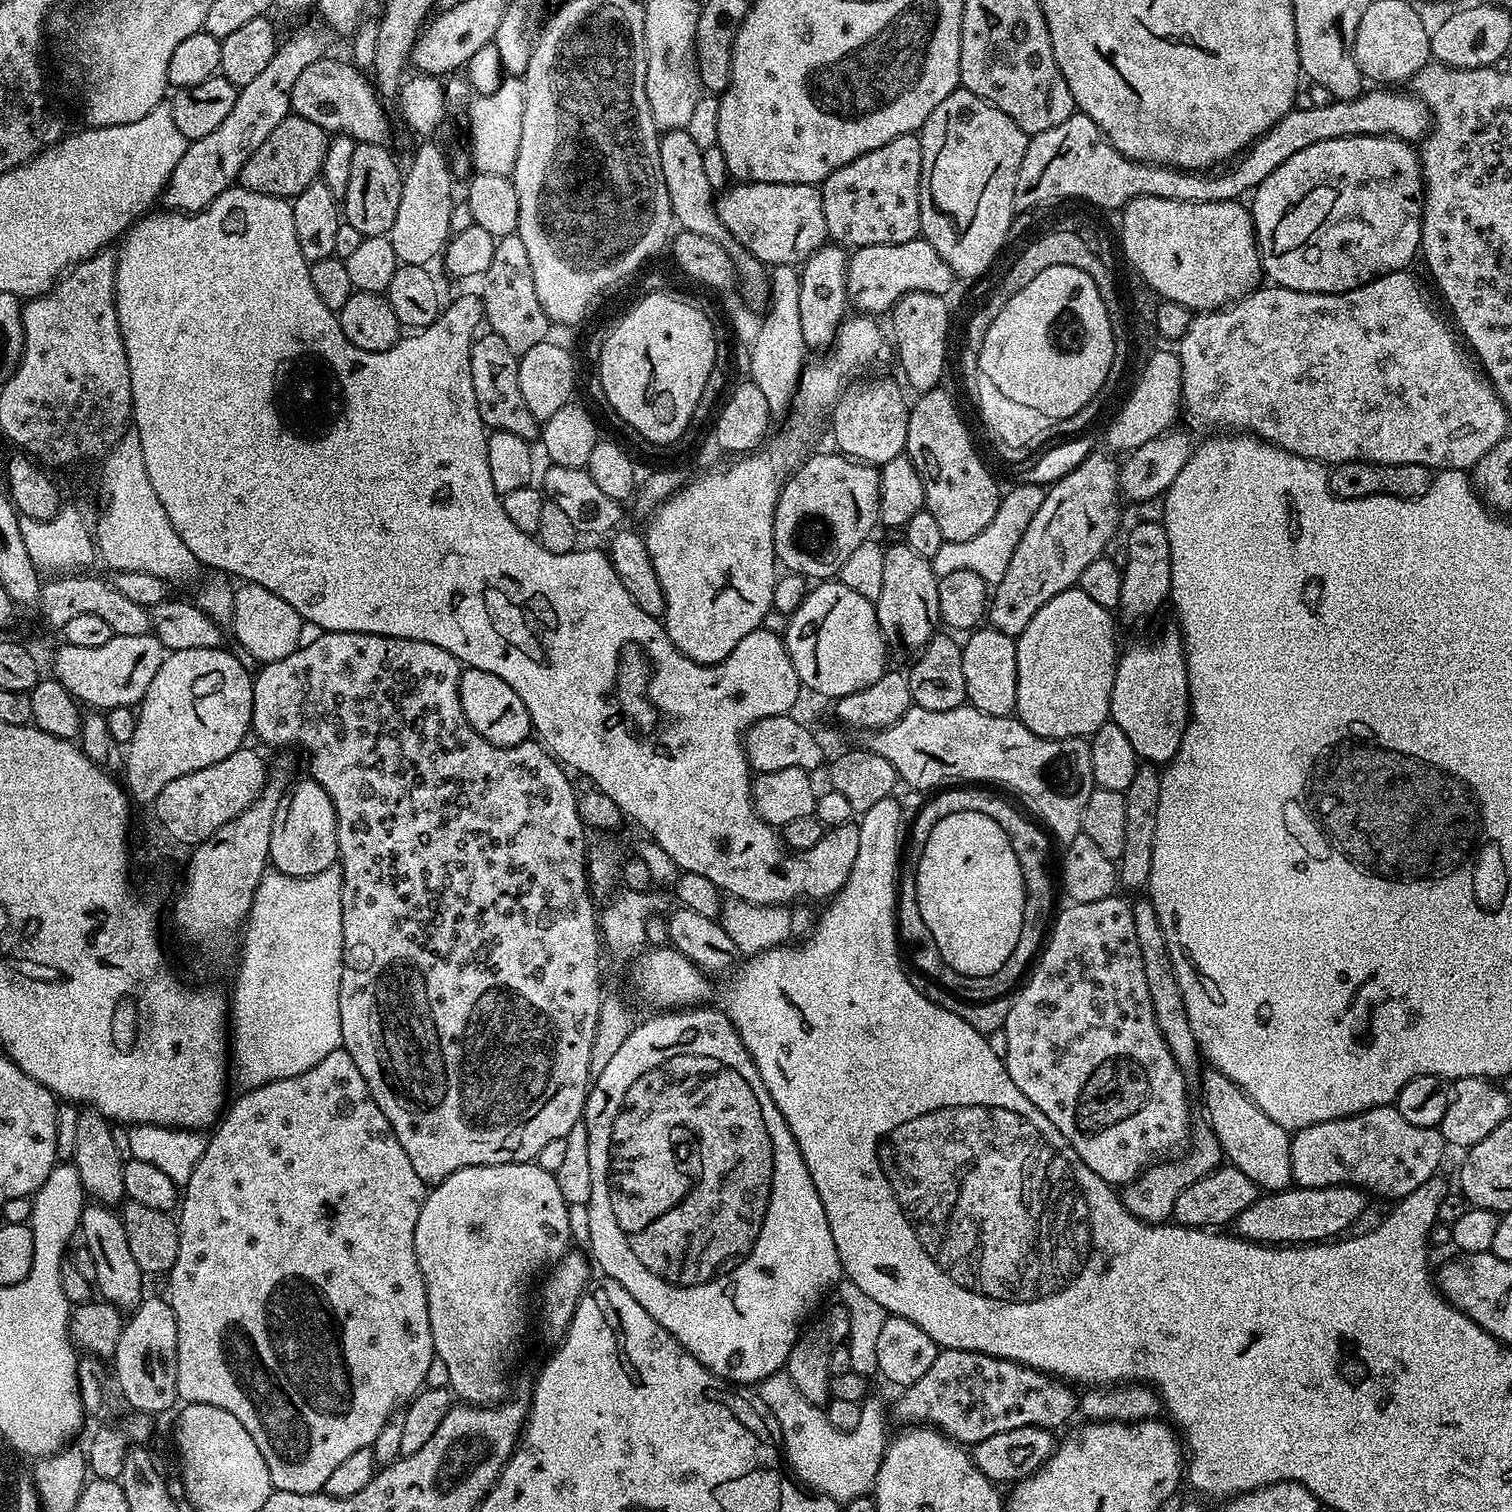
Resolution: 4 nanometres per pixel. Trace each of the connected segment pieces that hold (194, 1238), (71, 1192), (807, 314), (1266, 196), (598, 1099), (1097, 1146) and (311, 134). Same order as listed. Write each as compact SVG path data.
M343 1046L336 1048L334 1054L326 1054L326 1058L322 1058L322 1062L318 1062L318 1066L314 1066L302 1074L275 1080L257 1088L249 1088L240 1095L244 1096L238 1097L233 1104L231 1101L230 1107L223 1113L219 1123L215 1125L216 1133L207 1137L206 1150L200 1161L194 1166L187 1184L183 1185L182 1199L178 1205L178 1213L180 1212L180 1216L178 1215L180 1230L178 1258L166 1274L166 1280L168 1280L166 1299L168 1305L174 1310L174 1318L178 1326L178 1390L176 1395L181 1401L190 1404L218 1406L218 1410L226 1410L226 1414L234 1414L234 1418L238 1418L238 1422L242 1422L242 1426L246 1426L246 1434L250 1434L250 1438L254 1438L254 1446L258 1446L262 1458L266 1458L266 1470L270 1470L270 1482L273 1489L277 1492L310 1494L321 1491L326 1478L330 1478L333 1470L342 1466L342 1462L346 1462L346 1458L350 1458L350 1454L354 1454L354 1450L371 1448L374 1438L378 1438L378 1433L382 1431L382 1426L386 1426L392 1413L397 1411L399 1404L396 1403L399 1400L411 1401L412 1397L425 1387L426 1370L430 1370L434 1349L430 1330L430 1314L428 1313L428 1295L422 1278L422 1270L418 1266L418 1254L414 1250L414 1226L418 1226L418 1214L422 1214L422 1206L425 1198L428 1197L429 1189L422 1182L422 1178L418 1178L418 1173L414 1171L414 1166L410 1163L410 1158L406 1158L406 1150L402 1150L402 1142L398 1142L390 1122L386 1122L386 1114L382 1114L382 1110L378 1110L378 1102L374 1102L374 1098L366 1086L366 1078L362 1078L362 1074L358 1074L358 1066L354 1066L354 1058L350 1058L350 1054Z
M58 1162L50 1170L50 1174L46 1178L46 1182L42 1182L42 1186L31 1197L32 1216L30 1219L30 1227L34 1234L34 1258L32 1266L46 1266L46 1272L52 1272L52 1276L60 1276L60 1266L65 1263L66 1256L64 1251L68 1248L68 1243L72 1240L72 1235L77 1235L80 1227L80 1215L86 1203L86 1193L82 1186L82 1178L78 1174L75 1163Z
M828 242L814 254L810 254L799 269L798 315L802 322L802 338L805 349L827 350L831 348L840 325L846 319L846 313L850 308L846 290L848 257L849 253L841 245Z
M1347 136L1334 138L1326 142L1314 142L1314 146L1306 146L1306 150L1298 150L1294 158L1286 158L1266 182L1262 182L1251 193L1250 211L1256 245L1260 251L1260 266L1265 277L1268 276L1273 285L1286 290L1299 292L1349 292L1368 284L1379 276L1388 276L1391 272L1402 272L1409 267L1412 259L1417 259L1420 252L1420 235L1422 234L1422 218L1424 217L1424 172L1420 169L1420 158L1417 149L1407 140L1397 140L1394 136Z
M689 1006L679 1010L660 1010L652 1014L656 1016L650 1017L649 1020L644 1020L641 1024L639 1021L633 1027L629 1037L626 1038L626 1042L623 1042L622 1046L619 1047L618 1054L614 1054L614 1058L607 1063L606 1070L594 1077L594 1083L588 1089L588 1100L584 1103L584 1114L582 1117L582 1121L587 1126L589 1132L590 1179L593 1183L593 1189L587 1204L588 1213L590 1214L590 1242L587 1247L590 1249L590 1256L594 1261L595 1267L597 1264L601 1268L599 1271L603 1275L609 1276L614 1282L618 1282L624 1287L630 1294L630 1298L634 1298L634 1302L638 1302L638 1306L642 1306L642 1310L646 1310L646 1314L650 1314L650 1318L654 1318L654 1322L658 1322L658 1326L665 1328L688 1353L694 1358L698 1358L698 1362L702 1362L702 1366L706 1366L706 1370L710 1370L713 1374L720 1377L721 1380L731 1382L736 1386L748 1386L744 1384L756 1386L785 1367L787 1356L796 1342L798 1333L801 1331L805 1321L809 1319L808 1311L828 1291L831 1293L840 1284L842 1269L840 1267L840 1259L838 1258L838 1250L834 1246L834 1234L830 1234L830 1222L826 1222L826 1210L822 1206L822 1198L818 1198L818 1190L814 1190L814 1178L810 1178L810 1170L806 1170L806 1162L798 1150L798 1142L794 1142L794 1134L790 1130L786 1118L782 1118L778 1106L774 1106L774 1098L770 1098L770 1090L766 1090L766 1086L762 1082L762 1074L758 1070L758 1066L750 1058L750 1054L740 1040L736 1028L732 1025L731 1020L728 1019L727 1011L720 1009L719 1012L716 1008L708 1007Z
M1113 894L1106 898L1098 898L1098 902L1069 903L1068 908L1061 907L1055 913L1046 943L1030 975L1023 981L1019 991L1012 996L1010 1015L1004 1023L1006 1054L1002 1057L1010 1078L1014 1078L1014 1086L1018 1086L1018 1090L1022 1090L1022 1094L1026 1094L1026 1098L1030 1098L1030 1102L1034 1102L1034 1106L1038 1106L1038 1110L1042 1110L1042 1114L1046 1114L1046 1118L1054 1122L1062 1138L1066 1138L1066 1142L1074 1146L1082 1162L1086 1162L1086 1166L1090 1166L1094 1174L1098 1174L1113 1186L1129 1184L1144 1169L1151 1168L1157 1162L1167 1161L1173 1154L1179 1153L1189 1143L1190 1133L1194 1128L1192 1116L1188 1113L1188 1088L1184 1085L1186 1073L1180 1069L1178 1062L1174 1062L1174 1054L1170 1054L1158 1028L1158 1021L1154 1018L1150 986L1146 986L1146 973L1142 971L1142 950L1138 950L1138 938L1134 934L1132 904L1119 900L1118 897L1119 895Z
M289 114L270 133L270 138L250 154L246 166L240 171L239 187L249 188L252 192L267 196L294 198L306 190L323 173L324 159L328 149L329 133L322 126L314 126L314 122L306 122L306 118Z

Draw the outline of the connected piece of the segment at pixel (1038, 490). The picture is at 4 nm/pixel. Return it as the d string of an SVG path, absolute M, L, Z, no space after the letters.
M1017 483L1017 488L1012 488L1000 497L1000 505L986 530L966 542L945 542L934 554L932 569L936 577L942 577L956 570L973 571L984 579L988 586L995 586L1002 582L1006 575L1006 566L1010 566L1010 558L1022 538L1026 534L1026 526L1030 526L1030 518L1038 514L1038 506L1042 506L1045 489L1038 484Z

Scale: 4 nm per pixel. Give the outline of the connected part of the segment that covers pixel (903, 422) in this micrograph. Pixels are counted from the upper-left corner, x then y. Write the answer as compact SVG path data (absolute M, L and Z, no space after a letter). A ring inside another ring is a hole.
M868 380L865 384L860 383L853 383L830 413L832 440L837 444L833 445L853 460L881 466L904 452L910 404L907 399L904 401L905 389L900 389L892 380Z

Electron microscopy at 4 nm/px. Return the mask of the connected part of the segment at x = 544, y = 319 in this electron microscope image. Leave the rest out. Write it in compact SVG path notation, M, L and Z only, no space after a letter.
M514 231L508 236L501 236L497 239L494 246L494 258L484 272L482 283L484 283L483 319L490 331L498 334L498 338L502 338L502 342L506 342L506 346L510 346L512 352L522 354L530 350L530 346L538 346L549 339L550 321L548 315L542 310L542 302L538 302L538 293L534 291L534 270L530 270L530 253L526 251L526 245L522 242L519 232Z

